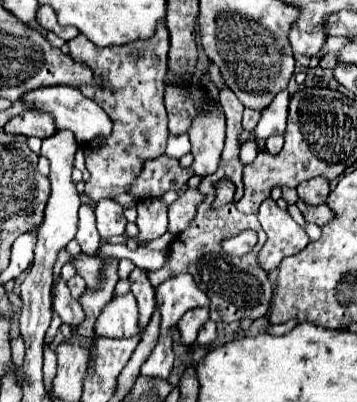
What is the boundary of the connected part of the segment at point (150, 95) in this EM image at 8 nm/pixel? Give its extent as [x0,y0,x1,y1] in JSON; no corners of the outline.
[68,23,170,203]

